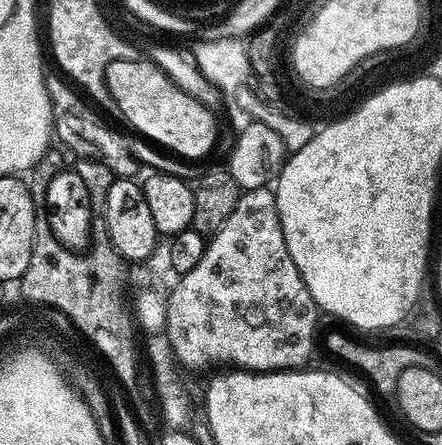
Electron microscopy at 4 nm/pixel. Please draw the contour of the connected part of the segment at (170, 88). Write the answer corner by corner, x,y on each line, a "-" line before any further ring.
136,59
133,61
114,61
107,68
107,90
111,92
111,100
114,108
123,112
123,117
136,129
136,134
142,135
148,142
156,141
164,145
172,154
183,159
200,159
215,145
215,119
216,114
207,110
197,99
190,97
181,87
177,86
161,70
148,59

